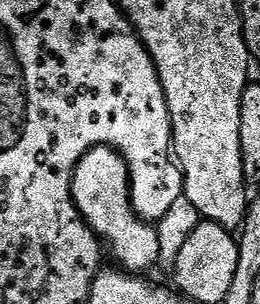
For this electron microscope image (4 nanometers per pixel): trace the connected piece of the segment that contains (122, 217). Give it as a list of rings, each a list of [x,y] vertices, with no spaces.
[[[105,146],[91,148],[76,166],[74,185],[70,189],[86,227],[94,231],[109,251],[110,248],[114,251],[115,258],[119,260],[117,263],[125,271],[146,274],[154,263],[159,263],[162,251],[158,229],[134,213],[134,205],[130,201],[130,165],[120,153]]]

